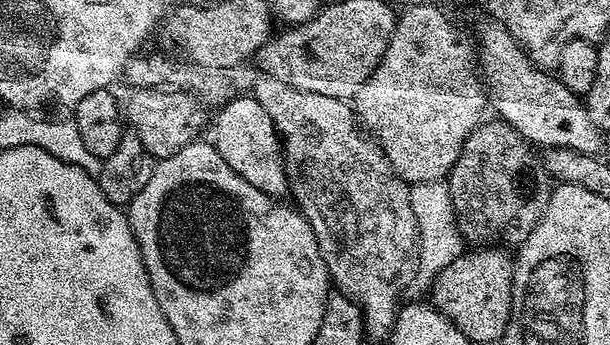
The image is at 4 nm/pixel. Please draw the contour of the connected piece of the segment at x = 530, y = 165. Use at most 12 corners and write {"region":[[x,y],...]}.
{"region":[[499,120],[462,144],[446,185],[465,243],[518,248],[550,179]]}

